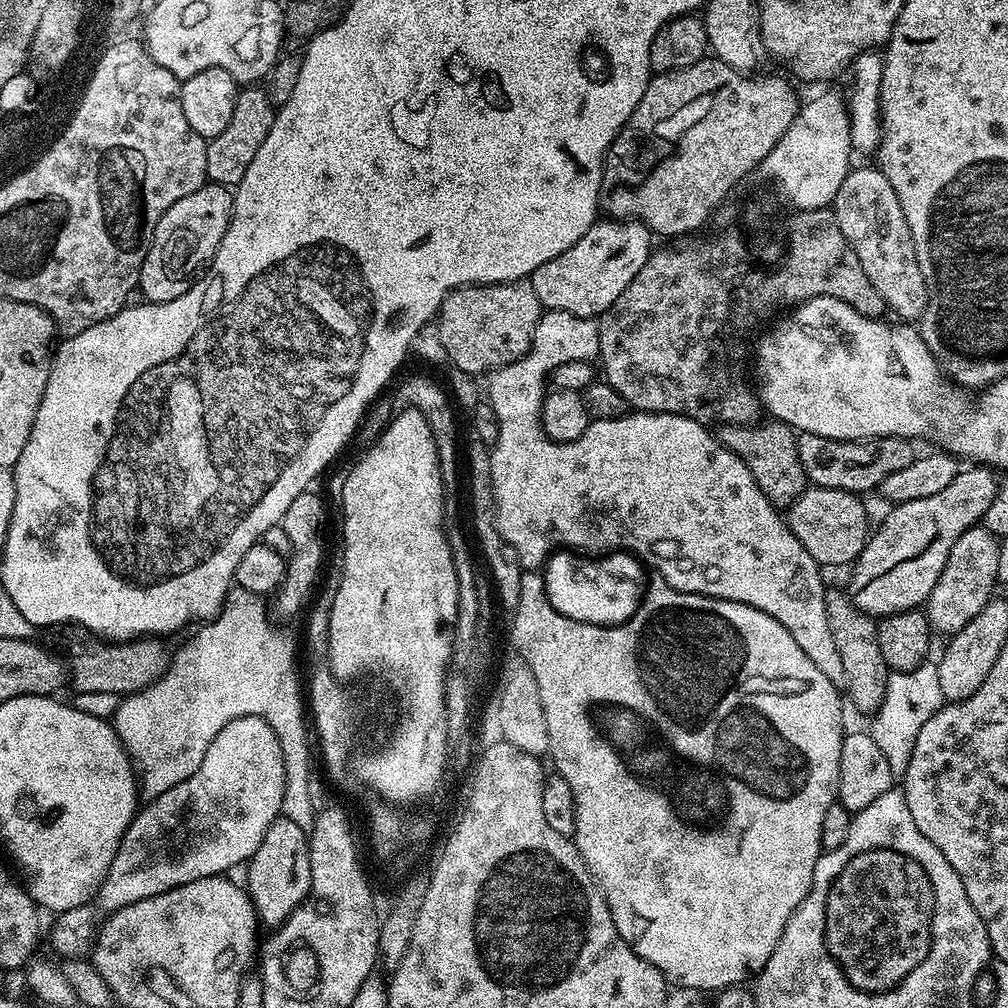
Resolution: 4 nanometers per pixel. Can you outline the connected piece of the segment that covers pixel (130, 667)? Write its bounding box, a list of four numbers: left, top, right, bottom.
[64,626,170,698]

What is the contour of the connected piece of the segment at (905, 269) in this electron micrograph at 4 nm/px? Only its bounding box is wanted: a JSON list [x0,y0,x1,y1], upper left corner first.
[834,167,928,321]

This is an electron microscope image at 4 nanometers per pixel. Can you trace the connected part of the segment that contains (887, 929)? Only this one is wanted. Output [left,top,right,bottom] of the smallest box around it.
[822,846,938,998]

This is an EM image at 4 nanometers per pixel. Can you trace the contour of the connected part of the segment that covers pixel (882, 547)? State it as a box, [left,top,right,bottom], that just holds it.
[850,466,997,618]

